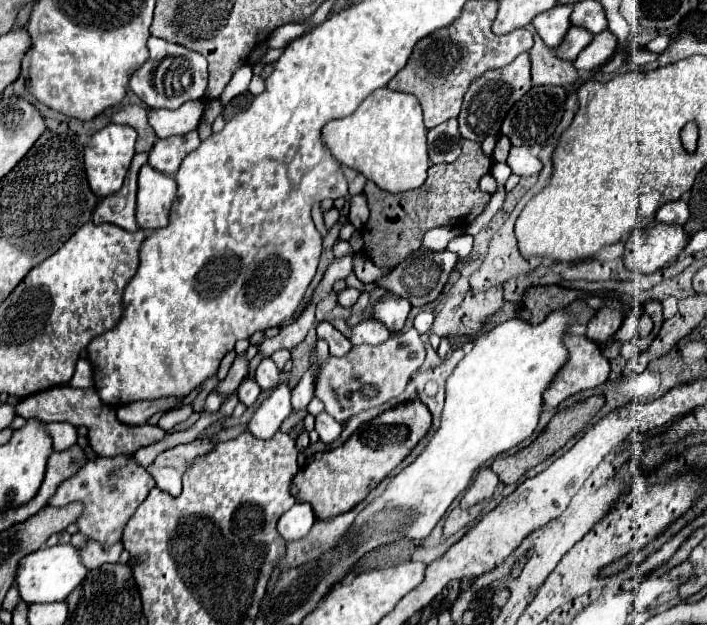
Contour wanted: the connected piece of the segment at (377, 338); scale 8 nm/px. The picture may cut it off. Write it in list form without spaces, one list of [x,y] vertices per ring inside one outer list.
[[[334,319],[334,321],[330,321],[342,335],[346,335],[350,341],[352,341],[352,345],[360,345],[360,343],[368,343],[368,345],[372,345],[372,343],[384,343],[388,337],[390,337],[390,331],[382,325],[382,323],[378,323],[378,321],[372,321],[372,319],[368,319],[368,321],[362,321],[358,327],[354,327],[354,329],[348,329],[346,327],[346,323],[344,321],[340,321],[340,319]]]

